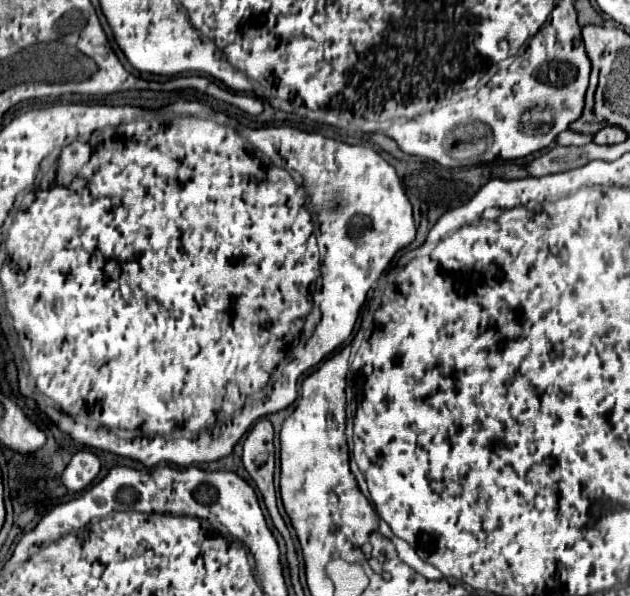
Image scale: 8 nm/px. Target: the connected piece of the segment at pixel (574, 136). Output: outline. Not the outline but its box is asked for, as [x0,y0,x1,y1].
[557,130,593,146]

